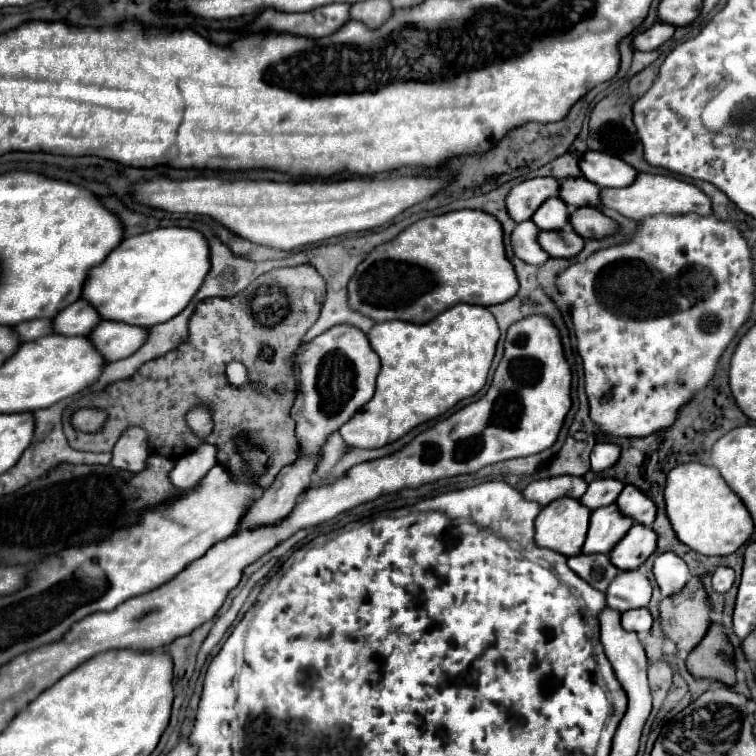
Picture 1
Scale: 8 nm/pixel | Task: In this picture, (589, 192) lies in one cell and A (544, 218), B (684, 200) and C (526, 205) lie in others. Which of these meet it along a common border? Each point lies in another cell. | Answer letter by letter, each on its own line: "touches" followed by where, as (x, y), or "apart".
A: touches (562, 200)
B: touches (599, 198)
C: touches (559, 187)

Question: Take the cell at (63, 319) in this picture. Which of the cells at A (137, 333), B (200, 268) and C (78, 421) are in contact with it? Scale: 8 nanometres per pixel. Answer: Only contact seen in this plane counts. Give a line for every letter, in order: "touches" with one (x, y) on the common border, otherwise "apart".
A: touches (94, 328)
B: touches (92, 306)
C: apart

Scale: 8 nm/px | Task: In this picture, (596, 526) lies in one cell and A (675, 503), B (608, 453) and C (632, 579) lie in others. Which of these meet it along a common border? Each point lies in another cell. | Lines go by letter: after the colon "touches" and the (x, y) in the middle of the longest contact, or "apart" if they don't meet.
A: apart
B: apart
C: apart

